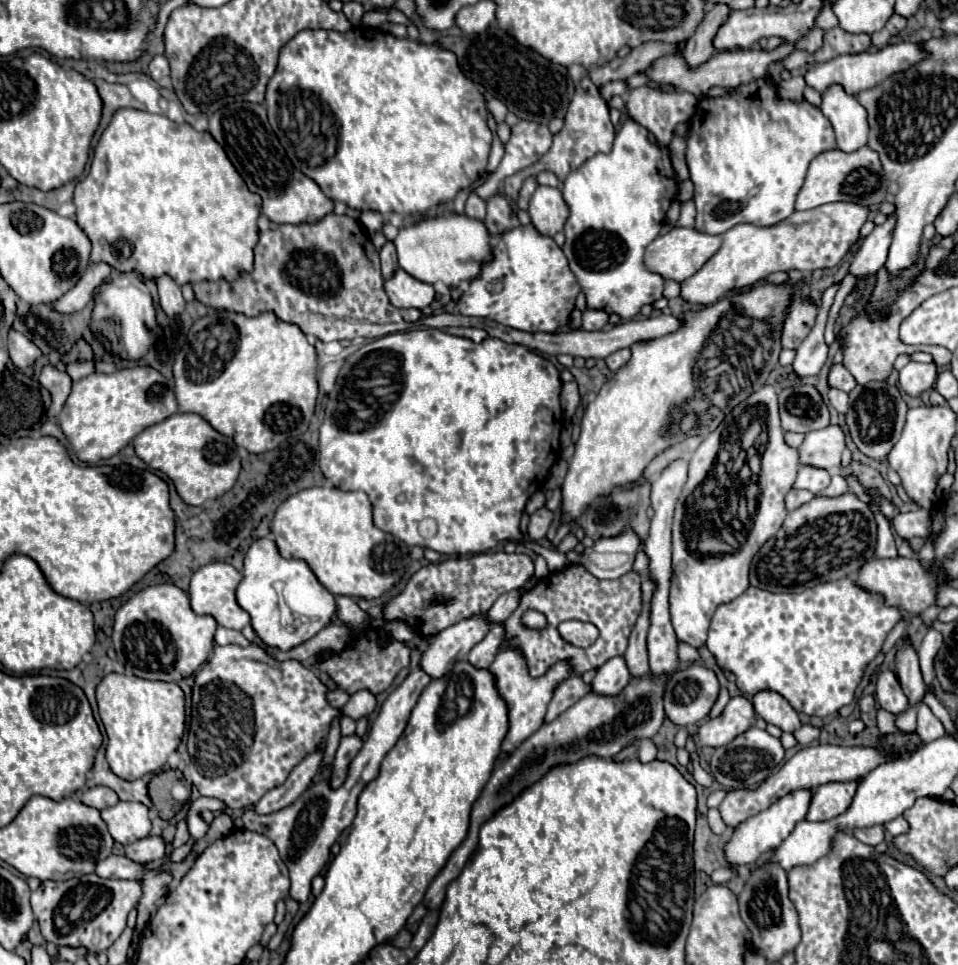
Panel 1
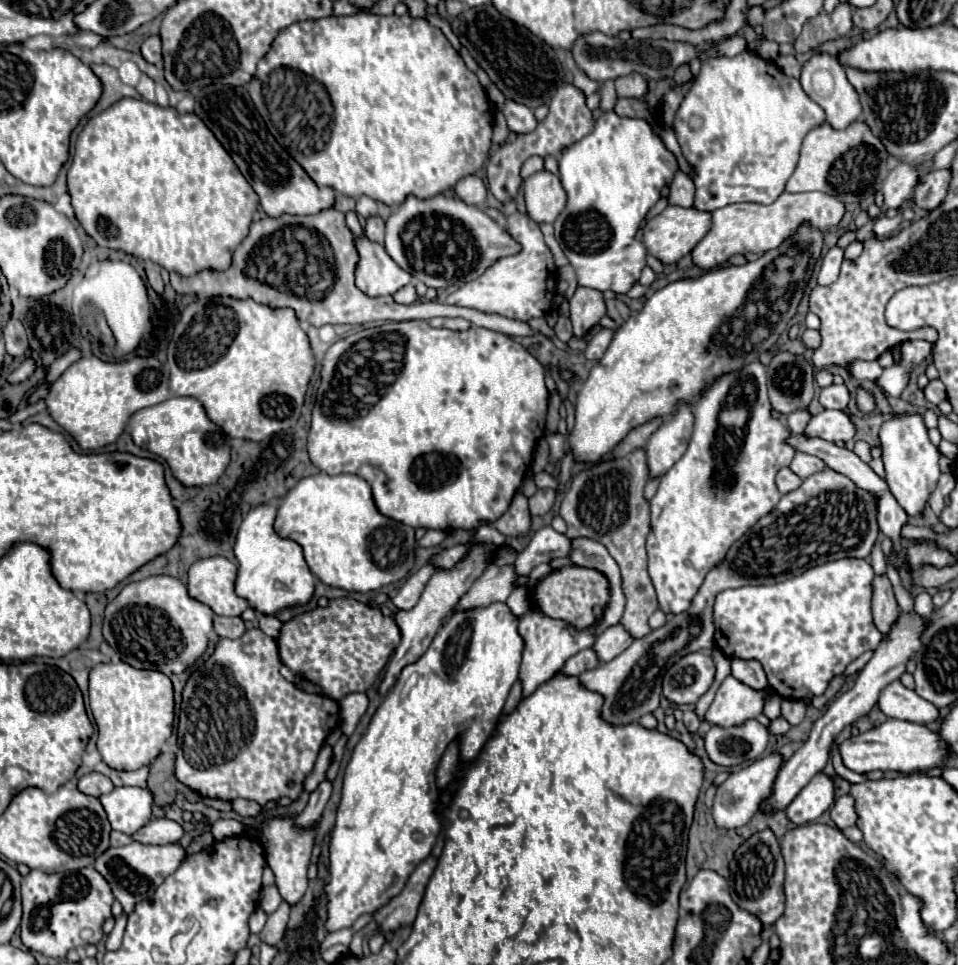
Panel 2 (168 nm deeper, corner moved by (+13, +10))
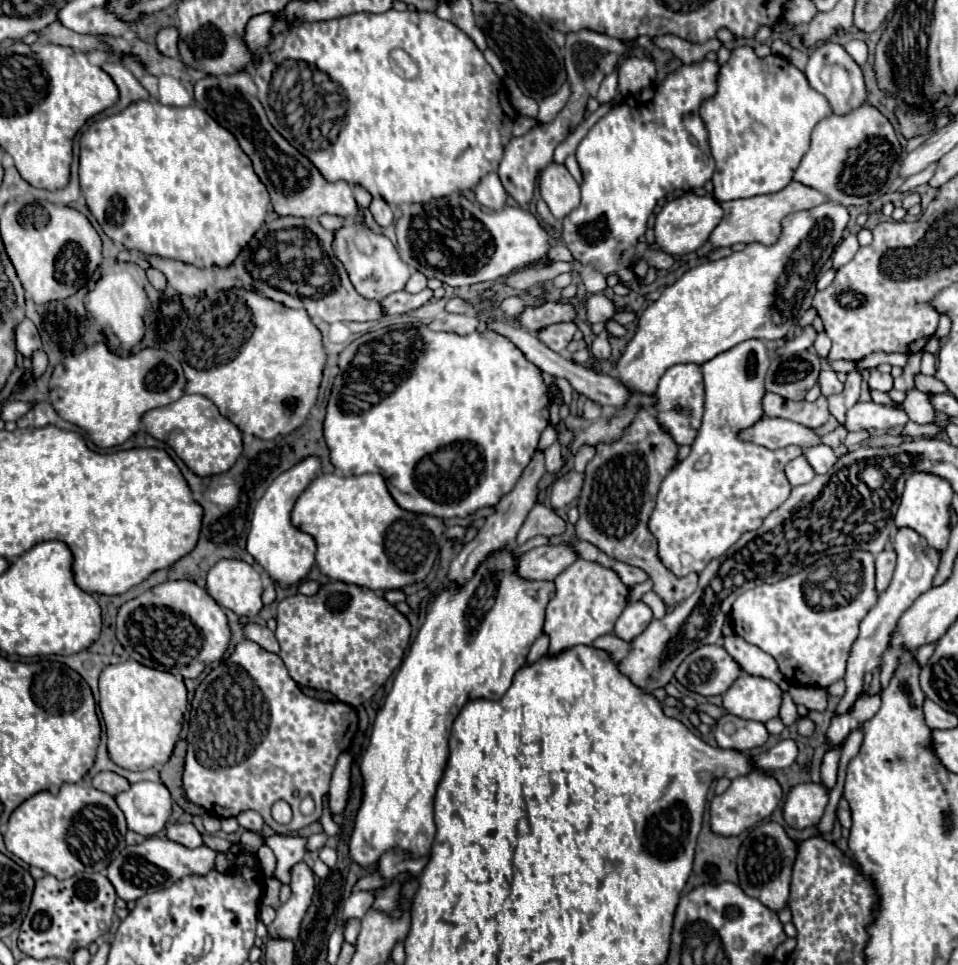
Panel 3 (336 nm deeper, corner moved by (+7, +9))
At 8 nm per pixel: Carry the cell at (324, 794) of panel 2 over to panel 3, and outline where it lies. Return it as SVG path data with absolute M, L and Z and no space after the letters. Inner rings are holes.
M274 834L270 838L266 838L266 844L274 850L276 854L276 870L274 870L274 878L280 880L282 884L290 884L290 870L296 862L300 862L306 854L304 846L306 846L306 838L300 836L280 836Z

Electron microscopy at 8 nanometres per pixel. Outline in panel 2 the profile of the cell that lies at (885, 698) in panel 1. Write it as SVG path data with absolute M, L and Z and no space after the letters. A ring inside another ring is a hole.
M892 681L890 685L886 685L886 689L882 689L878 697L878 707L886 717L912 723L928 723L938 717L938 709L932 703L906 689L900 681Z

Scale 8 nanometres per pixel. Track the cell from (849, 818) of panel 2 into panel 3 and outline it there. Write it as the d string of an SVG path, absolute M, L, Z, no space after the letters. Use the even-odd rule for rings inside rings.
M844 798L838 804L838 822L842 824L842 828L850 828L850 824L852 824L852 820L850 820L850 808L848 808L848 802Z

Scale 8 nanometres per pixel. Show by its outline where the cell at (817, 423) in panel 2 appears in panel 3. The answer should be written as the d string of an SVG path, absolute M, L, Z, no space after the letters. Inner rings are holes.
M858 402L852 410L846 414L846 428L850 432L854 430L888 430L894 426L904 426L908 422L908 416L896 406L884 406L876 402Z

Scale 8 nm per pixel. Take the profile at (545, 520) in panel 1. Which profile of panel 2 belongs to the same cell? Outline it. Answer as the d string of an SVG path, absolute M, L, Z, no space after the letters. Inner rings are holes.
M538 489L530 499L528 499L528 505L530 505L530 515L546 515L550 511L550 507L554 505L554 499L556 499L556 491L554 489Z

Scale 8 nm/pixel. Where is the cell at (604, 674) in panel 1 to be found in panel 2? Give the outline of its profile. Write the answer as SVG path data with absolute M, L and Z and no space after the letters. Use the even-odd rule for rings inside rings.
M618 623L610 629L606 629L594 643L594 653L598 653L598 663L610 663L614 657L618 657L624 649L630 647L632 637L626 633L626 629Z

